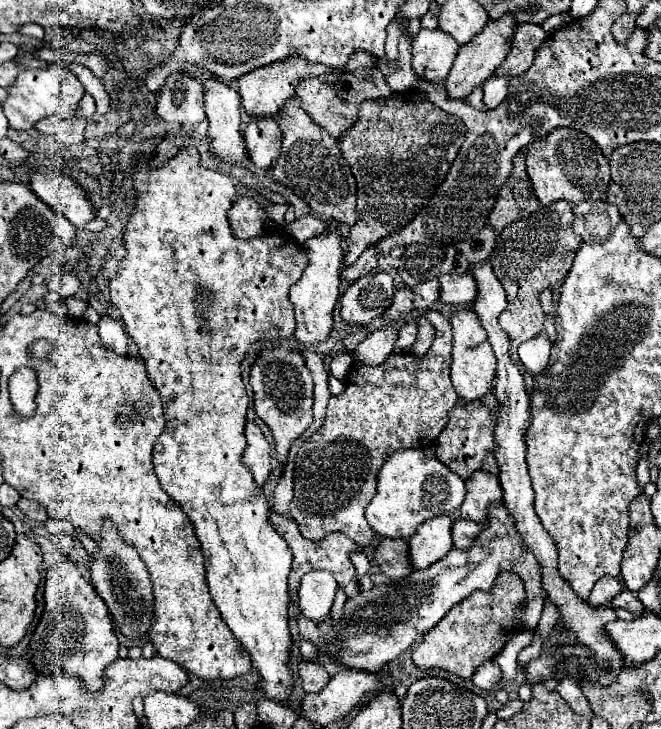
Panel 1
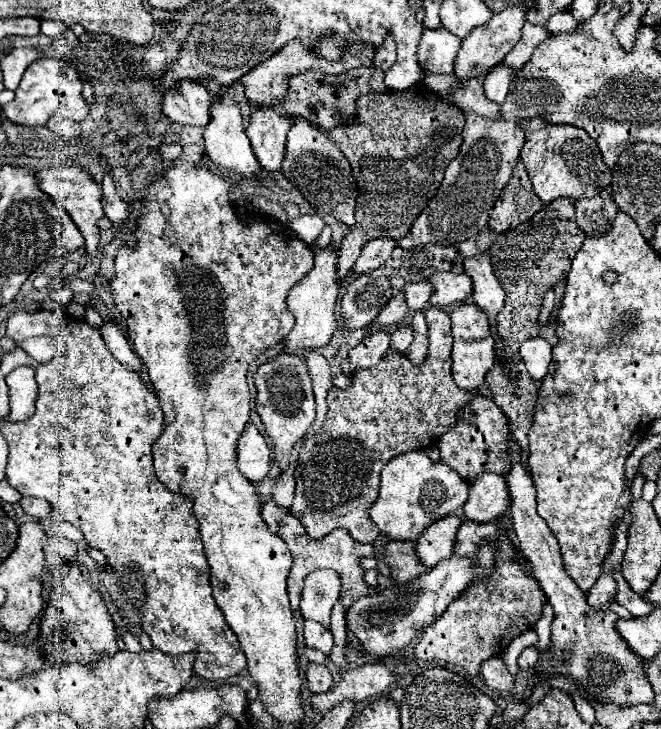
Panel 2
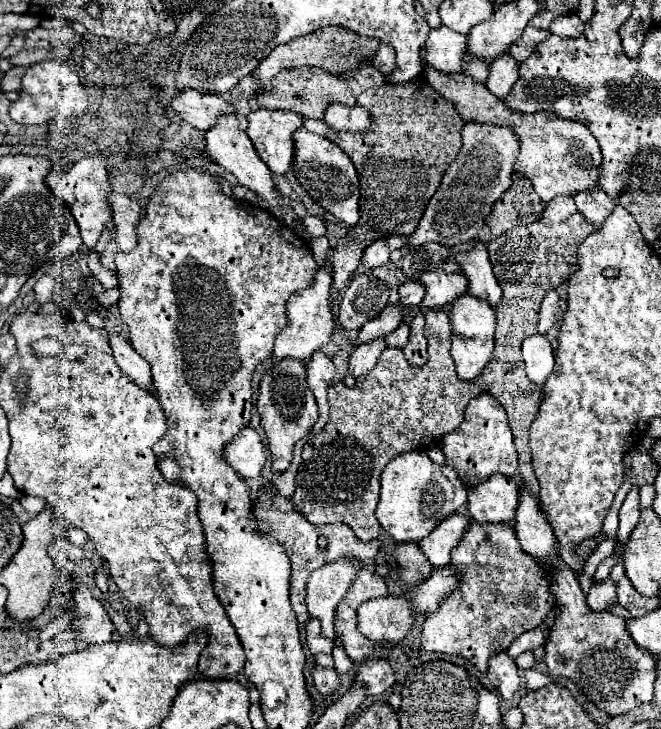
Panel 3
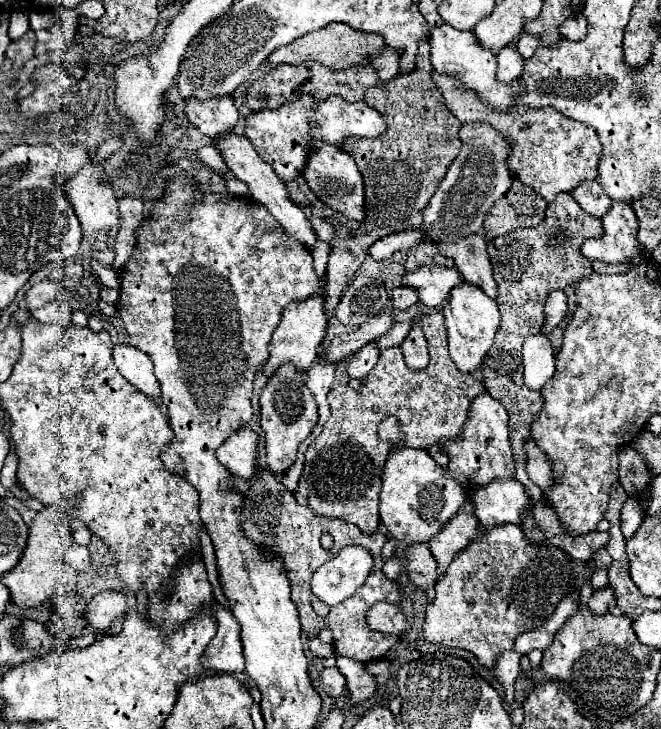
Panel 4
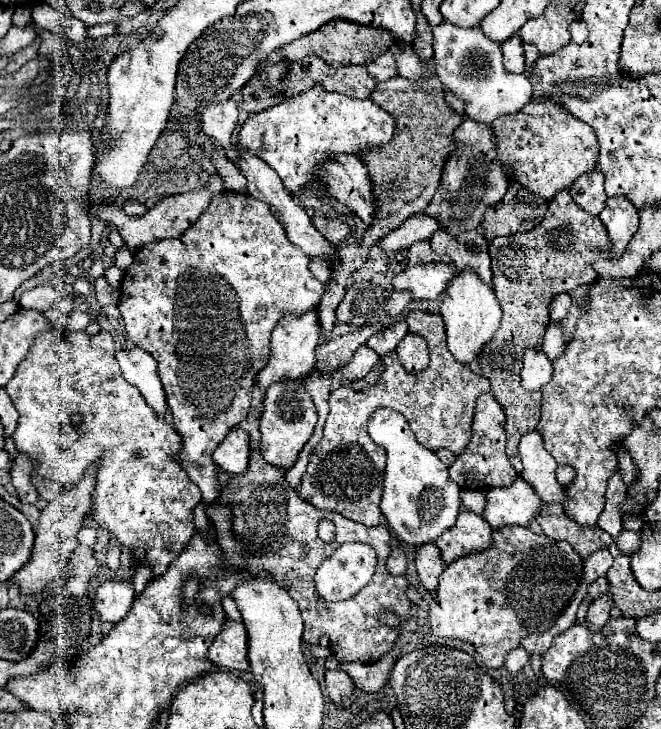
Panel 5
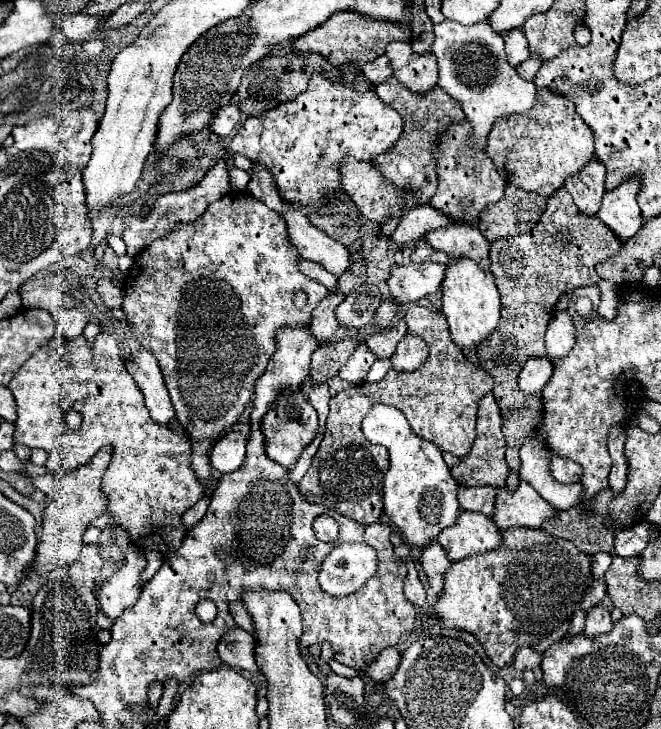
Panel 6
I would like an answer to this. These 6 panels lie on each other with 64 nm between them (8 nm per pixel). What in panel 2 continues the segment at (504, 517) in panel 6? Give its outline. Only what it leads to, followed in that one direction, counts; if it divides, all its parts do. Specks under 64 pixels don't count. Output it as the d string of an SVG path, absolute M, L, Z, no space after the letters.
M484 472L470 484L470 496L464 504L464 516L474 522L492 522L508 512L510 494L500 474Z

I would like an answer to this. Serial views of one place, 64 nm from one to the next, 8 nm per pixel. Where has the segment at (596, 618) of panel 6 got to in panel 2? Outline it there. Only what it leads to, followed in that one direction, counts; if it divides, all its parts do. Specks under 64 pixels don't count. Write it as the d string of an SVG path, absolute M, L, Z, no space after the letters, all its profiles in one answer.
M602 574L586 594L588 604L592 608L608 608L610 602L614 602L614 596L616 596L616 580L612 578L612 574Z

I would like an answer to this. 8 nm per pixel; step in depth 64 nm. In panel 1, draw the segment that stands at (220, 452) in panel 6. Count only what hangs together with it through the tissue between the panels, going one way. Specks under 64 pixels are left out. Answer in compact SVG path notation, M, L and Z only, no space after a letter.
M246 422L244 434L248 440L248 448L244 452L244 464L248 468L252 468L256 484L264 486L268 476L270 476L270 452L272 452L272 448L270 448L266 436L262 434L262 430L254 422Z

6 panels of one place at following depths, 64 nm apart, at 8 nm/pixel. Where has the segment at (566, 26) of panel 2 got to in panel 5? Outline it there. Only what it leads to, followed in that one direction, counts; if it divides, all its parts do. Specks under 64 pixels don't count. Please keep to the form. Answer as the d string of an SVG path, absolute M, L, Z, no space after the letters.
M584 20L572 22L568 30L570 30L570 36L572 36L572 42L576 42L576 44L582 44L588 38L588 28L586 28Z

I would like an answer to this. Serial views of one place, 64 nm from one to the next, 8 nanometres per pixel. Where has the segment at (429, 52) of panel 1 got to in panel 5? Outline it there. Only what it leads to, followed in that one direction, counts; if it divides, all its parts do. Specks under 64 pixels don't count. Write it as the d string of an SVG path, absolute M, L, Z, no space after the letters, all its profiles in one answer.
M442 22L434 28L434 64L442 84L466 102L466 116L470 120L492 124L502 114L516 114L530 102L532 84L526 76L508 74L502 66L500 44L488 40L480 28L458 28Z

